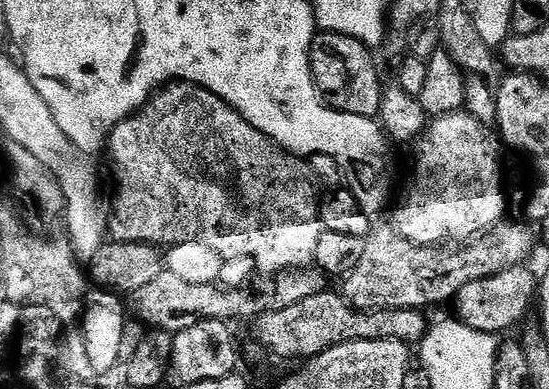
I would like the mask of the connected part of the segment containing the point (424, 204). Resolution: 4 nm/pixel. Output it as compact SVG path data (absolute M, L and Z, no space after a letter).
M466 110L441 115L430 120L427 130L423 132L421 138L418 140L418 147L419 160L416 161L415 172L411 175L411 184L408 185L407 192L403 195L403 200L399 204L397 204L398 202L394 204L394 207L396 207L393 226L397 234L400 234L401 237L408 239L417 246L434 247L436 245L450 245L449 243L455 243L458 239L463 239L462 241L474 240L476 237L481 236L483 232L494 227L495 224L504 221L505 214L503 213L507 209L507 195L503 192L503 167L499 164L499 147L501 148L501 143L497 138L496 132L488 124L477 121L473 116L467 114Z

